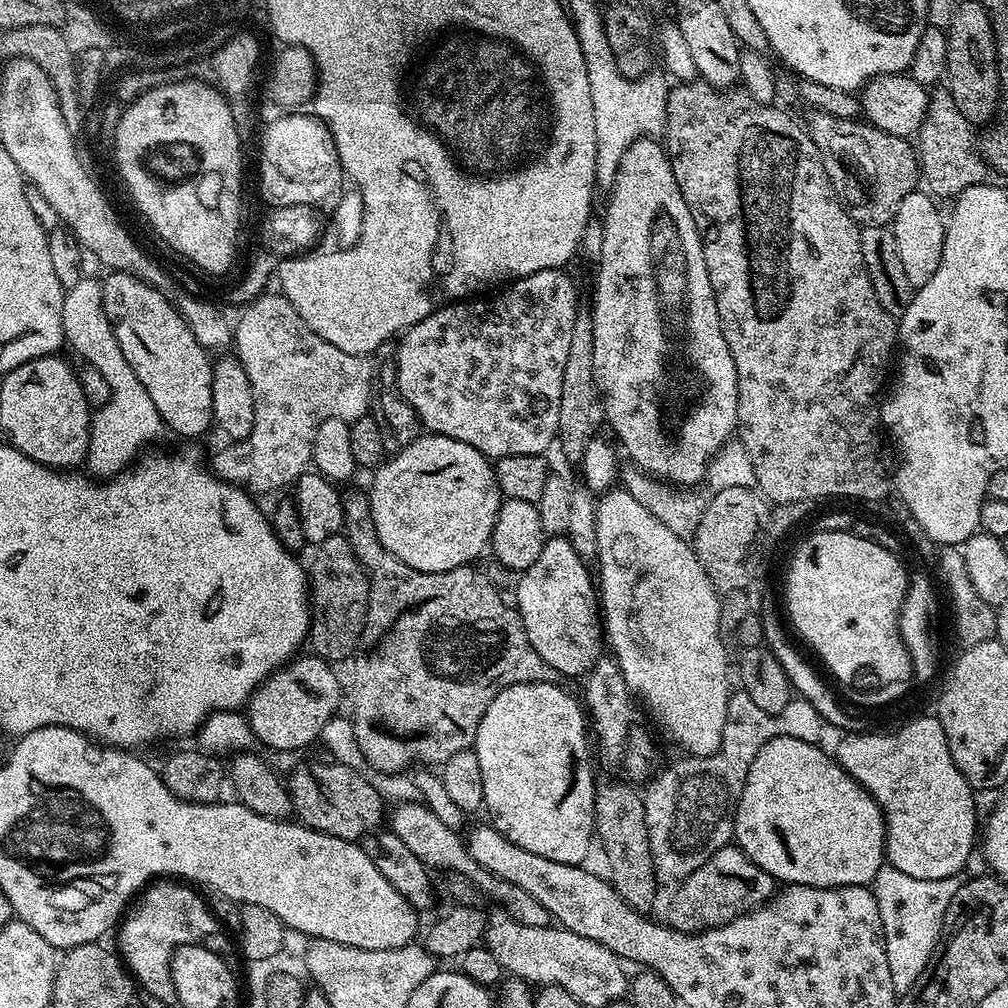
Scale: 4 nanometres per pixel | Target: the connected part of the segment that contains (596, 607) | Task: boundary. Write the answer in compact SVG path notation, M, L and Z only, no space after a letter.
M548 538L542 546L538 560L522 572L520 582L515 585L518 594L518 611L526 634L542 654L542 658L554 670L560 672L561 677L580 676L593 667L601 655L600 640L602 644L602 604L598 599L598 584L588 573L589 565L574 550L567 538Z

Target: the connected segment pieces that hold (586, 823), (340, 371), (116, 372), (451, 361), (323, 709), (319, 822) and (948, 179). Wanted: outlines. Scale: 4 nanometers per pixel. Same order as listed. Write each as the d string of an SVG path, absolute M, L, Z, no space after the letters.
M559 683L555 684L515 684L510 686L506 690L502 690L498 694L498 698L494 698L494 702L490 702L490 706L486 706L486 714L482 714L482 722L478 722L478 734L476 735L476 742L474 745L474 751L478 758L478 766L482 766L482 790L484 791L484 808L486 812L489 812L493 816L493 820L490 820L491 827L496 828L499 832L506 837L510 842L514 842L518 846L522 846L522 850L530 850L530 854L542 854L542 858L550 858L550 862L562 862L563 864L578 864L583 865L584 859L588 856L588 851L591 850L592 844L594 848L594 829L596 826L596 786L598 783L597 777L592 777L592 760L594 764L594 752L588 749L588 738L590 742L590 728L586 723L586 712L582 707L581 701L571 696L566 689L560 688Z
M261 294L243 309L241 320L234 324L234 355L240 364L246 370L246 374L250 378L250 386L254 390L254 426L250 430L250 434L245 440L229 443L229 448L224 448L216 457L213 458L210 468L215 475L221 480L227 480L229 484L238 484L241 488L249 493L256 492L276 492L279 488L295 485L300 475L306 471L312 464L312 447L314 446L314 434L318 430L318 426L322 426L322 422L326 422L326 418L340 417L341 420L353 421L363 416L369 415L371 405L374 400L374 364L368 356L355 356L354 354L346 354L346 350L338 350L338 346L330 346L330 342L326 342L326 338L318 338L318 334L314 334L314 330L310 330L310 326L306 326L306 322L302 322L302 314L298 314L298 310L294 310L294 306L290 306L290 302L282 294L276 296L268 296L269 294Z
M84 276L76 286L65 291L62 304L62 322L65 335L65 341L86 360L89 365L96 368L100 374L108 381L110 385L110 398L102 407L97 408L92 413L91 436L88 443L88 452L85 456L85 465L87 471L93 477L107 479L115 476L120 471L125 471L144 450L146 443L152 441L164 428L161 416L158 414L157 406L150 402L150 394L138 380L137 374L131 369L130 364L123 357L122 346L118 346L118 338L114 335L114 328L106 315L105 303L102 302L103 285L94 281L89 276Z
M551 268L550 270L538 270L534 274L511 281L512 288L505 287L505 292L497 291L497 296L489 295L487 298L469 298L463 302L445 304L442 308L430 313L422 322L415 324L413 328L407 329L399 337L400 345L394 348L394 359L396 361L396 389L400 391L400 397L416 411L416 417L420 419L421 425L429 433L454 438L474 446L481 454L491 458L493 461L501 460L507 456L518 454L530 454L531 456L544 456L547 448L557 443L558 414L562 399L562 374L565 373L566 357L569 356L570 336L578 307L576 307L576 288L572 280L567 276L564 268Z
M315 654L297 655L283 668L265 678L256 689L255 699L264 700L264 708L253 703L250 723L254 736L276 752L296 752L307 744L317 743L320 732L341 711L340 680L331 663Z
M328 762L329 764L300 764L292 772L292 777L286 780L288 794L292 798L292 811L308 828L330 834L334 838L359 841L368 833L375 833L386 820L386 801L363 771L351 768L345 764Z
M944 86L937 87L929 95L926 118L918 133L918 141L920 140L920 144L918 143L918 164L922 169L923 183L924 180L928 183L926 185L927 191L933 197L949 196L949 198L955 198L962 194L962 190L966 190L975 184L983 184L989 179L990 169L980 154L977 133L974 134L972 131L974 131L974 125L962 116L957 106L954 106L954 101L947 88Z

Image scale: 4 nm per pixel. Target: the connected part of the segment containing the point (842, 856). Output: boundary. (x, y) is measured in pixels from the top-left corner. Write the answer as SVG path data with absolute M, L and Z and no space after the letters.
M775 736L770 738L770 742L761 746L758 754L754 754L754 762L744 775L742 798L736 807L735 843L759 868L766 870L766 874L770 874L773 880L784 886L805 884L806 886L818 886L819 888L841 888L842 886L858 886L859 884L871 885L880 868L886 864L884 815L878 806L878 802L874 802L872 795L854 778L850 778L850 774L846 774L846 770L837 762L835 755L828 753L827 756L822 749L823 747L820 744L802 742L802 738L790 738L789 736Z

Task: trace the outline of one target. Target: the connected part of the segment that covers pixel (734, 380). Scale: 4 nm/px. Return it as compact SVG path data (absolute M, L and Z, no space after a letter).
M656 138L635 140L622 154L622 162L616 171L616 177L610 189L612 197L608 200L608 210L602 215L604 233L601 240L601 258L596 268L596 293L592 296L590 315L593 320L594 334L594 370L596 386L602 393L603 415L607 423L612 423L616 436L620 439L619 447L625 448L627 459L634 461L641 471L673 486L696 486L705 479L708 463L712 457L733 439L736 431L738 414L738 374L734 370L734 358L730 358L730 346L726 346L724 331L718 318L718 306L714 302L714 290L710 286L710 274L706 274L706 258L702 254L702 242L678 190L674 170L668 161L665 145Z

